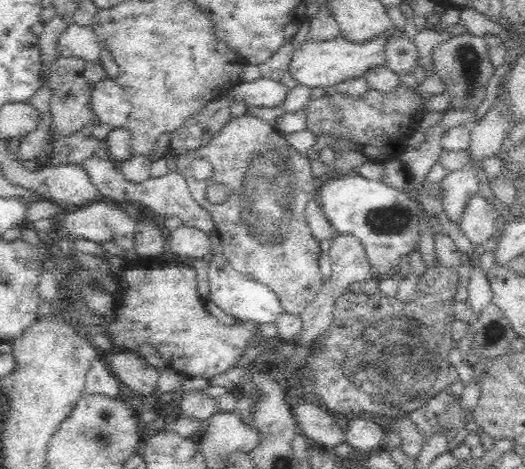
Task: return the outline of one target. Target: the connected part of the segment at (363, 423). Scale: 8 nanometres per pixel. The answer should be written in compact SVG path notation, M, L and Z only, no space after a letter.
M351 416L345 420L346 445L359 451L371 451L383 443L385 436L379 424L365 417Z

